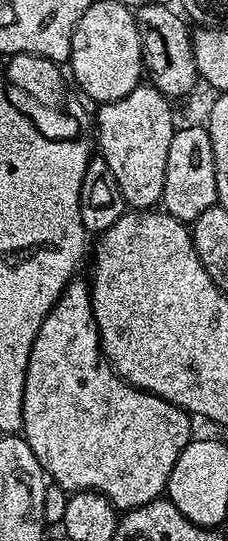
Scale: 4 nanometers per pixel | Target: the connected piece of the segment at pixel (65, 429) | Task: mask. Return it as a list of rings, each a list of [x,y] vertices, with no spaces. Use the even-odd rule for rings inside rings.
[[[72,279],[59,301],[51,307],[31,346],[23,391],[21,435],[44,473],[69,494],[99,492],[116,510],[140,508],[166,493],[173,462],[193,439],[192,417],[165,398],[128,384],[111,366],[99,345],[97,322],[91,309],[91,290],[86,279]]]

